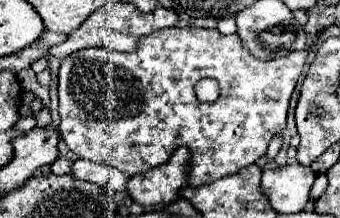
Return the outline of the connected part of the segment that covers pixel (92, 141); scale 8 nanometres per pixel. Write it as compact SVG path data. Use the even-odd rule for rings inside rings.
M165 27L165 29L157 29L153 31L149 37L141 37L141 45L137 45L135 51L131 53L121 53L121 51L113 51L113 49L83 49L81 53L73 53L69 57L65 57L61 61L61 67L59 67L59 117L61 117L61 123L59 123L59 131L61 131L61 137L63 141L67 143L67 147L77 155L77 157L83 157L83 159L89 159L93 163L103 163L103 165L109 165L109 167L115 167L127 175L137 175L137 173L145 173L165 161L169 161L169 157L175 153L177 147L185 145L191 153L191 163L189 163L189 185L205 185L205 183L213 183L221 177L227 177L227 175L233 175L237 173L239 169L247 167L247 165L253 165L259 157L265 155L271 139L275 135L281 135L285 131L285 119L287 119L287 109L289 109L289 99L291 99L291 93L297 85L297 79L303 71L303 65L307 63L307 51L293 51L285 57L279 57L279 59L271 59L271 61L259 61L255 59L243 45L241 45L241 39L237 35L221 35L217 29L195 29L195 27ZM205 77L211 77L211 79L217 79L219 83L219 99L213 101L213 103L201 103L195 95L195 85L197 81L205 79Z

